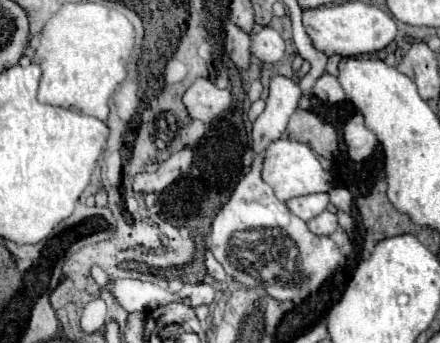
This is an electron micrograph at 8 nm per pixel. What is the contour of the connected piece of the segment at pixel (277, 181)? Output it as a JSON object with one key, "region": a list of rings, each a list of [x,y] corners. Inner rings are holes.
{"region":[[[286,137],[270,143],[270,147],[266,149],[262,179],[274,189],[280,201],[288,201],[292,197],[302,197],[302,195],[312,195],[312,193],[322,193],[322,191],[332,189],[332,175],[322,169],[314,151],[308,145],[290,141]]]}

